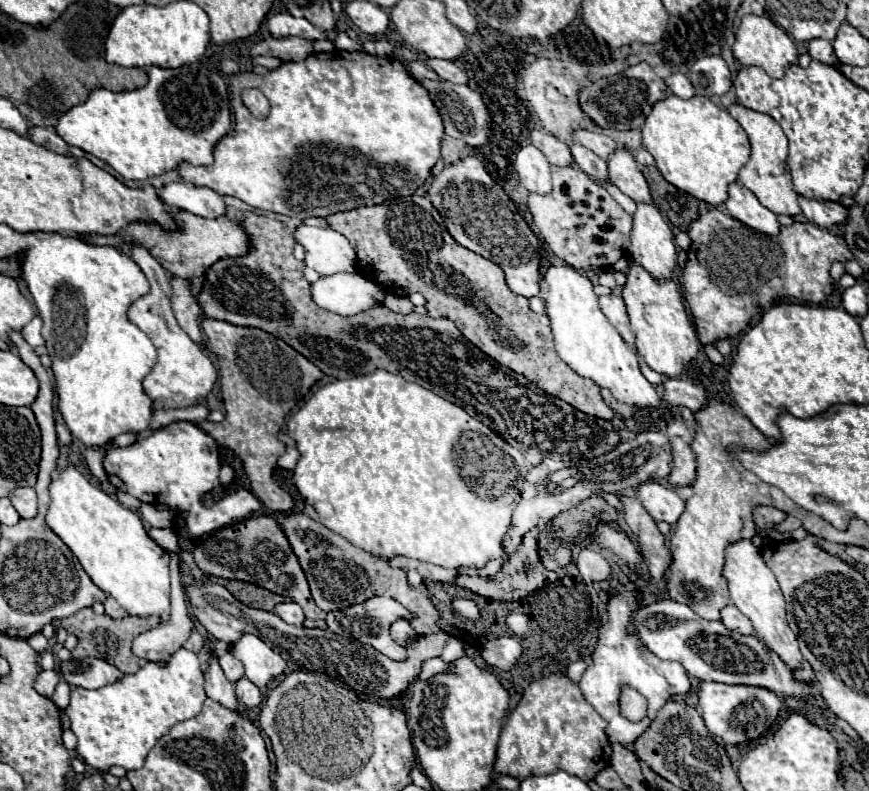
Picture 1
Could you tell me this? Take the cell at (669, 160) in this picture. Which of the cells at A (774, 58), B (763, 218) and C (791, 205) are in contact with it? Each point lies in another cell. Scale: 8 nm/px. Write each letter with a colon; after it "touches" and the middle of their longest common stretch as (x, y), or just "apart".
A: apart
B: touches (727, 192)
C: touches (747, 137)

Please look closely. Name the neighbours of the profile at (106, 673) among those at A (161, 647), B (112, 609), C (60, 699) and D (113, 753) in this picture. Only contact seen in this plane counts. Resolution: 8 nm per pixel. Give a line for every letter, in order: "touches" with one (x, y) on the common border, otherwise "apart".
A: apart
B: apart
C: touches (66, 682)
D: touches (97, 688)

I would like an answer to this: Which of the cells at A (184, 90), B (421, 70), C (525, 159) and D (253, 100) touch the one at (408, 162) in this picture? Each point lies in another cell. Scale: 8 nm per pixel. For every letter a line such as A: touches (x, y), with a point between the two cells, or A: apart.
A: touches (220, 139)
B: touches (409, 70)
C: apart
D: touches (248, 108)

